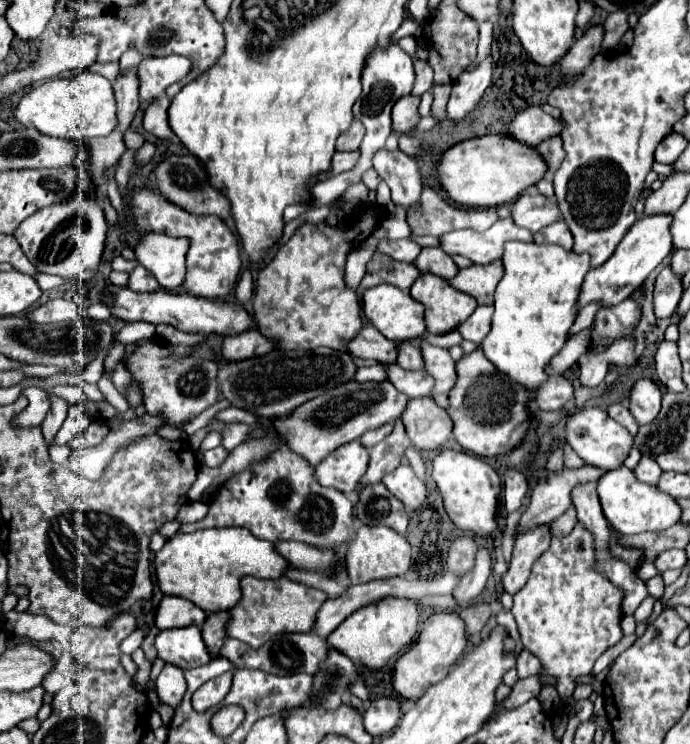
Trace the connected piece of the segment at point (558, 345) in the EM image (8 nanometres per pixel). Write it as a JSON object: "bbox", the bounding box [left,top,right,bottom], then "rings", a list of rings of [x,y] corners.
{"bbox":[481,242,591,392],"rings":[[[507,242],[501,260],[505,276],[497,284],[493,326],[481,348],[503,374],[535,392],[547,380],[545,366],[565,346],[567,332],[575,322],[577,296],[591,268],[589,256],[555,244]]]}

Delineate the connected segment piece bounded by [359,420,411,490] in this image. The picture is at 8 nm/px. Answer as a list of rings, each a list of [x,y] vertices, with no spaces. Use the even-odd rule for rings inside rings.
[[[397,420],[393,432],[385,440],[381,440],[373,448],[369,448],[371,460],[369,460],[369,468],[367,468],[367,474],[361,480],[359,490],[365,488],[367,484],[381,482],[383,474],[395,470],[401,464],[401,456],[409,446],[411,446],[411,442],[405,434],[405,428],[403,428],[401,420]]]

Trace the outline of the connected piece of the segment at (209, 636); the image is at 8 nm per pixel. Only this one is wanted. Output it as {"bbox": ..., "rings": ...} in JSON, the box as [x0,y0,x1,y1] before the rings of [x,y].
{"bbox":[203,612,229,654],"rings":[[[215,612],[209,614],[205,624],[203,624],[203,640],[209,648],[211,654],[219,654],[219,648],[223,646],[223,640],[227,638],[227,622],[229,622],[229,612]]]}

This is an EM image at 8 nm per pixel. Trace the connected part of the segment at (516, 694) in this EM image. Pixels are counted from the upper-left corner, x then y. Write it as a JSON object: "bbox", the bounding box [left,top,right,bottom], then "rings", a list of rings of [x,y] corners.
{"bbox":[501,674,543,708],"rings":[[[535,674],[531,678],[525,678],[525,680],[519,680],[515,686],[513,686],[513,692],[511,696],[501,704],[505,708],[517,708],[521,704],[525,704],[529,698],[537,698],[543,690],[543,682],[541,682],[541,674]]]}

